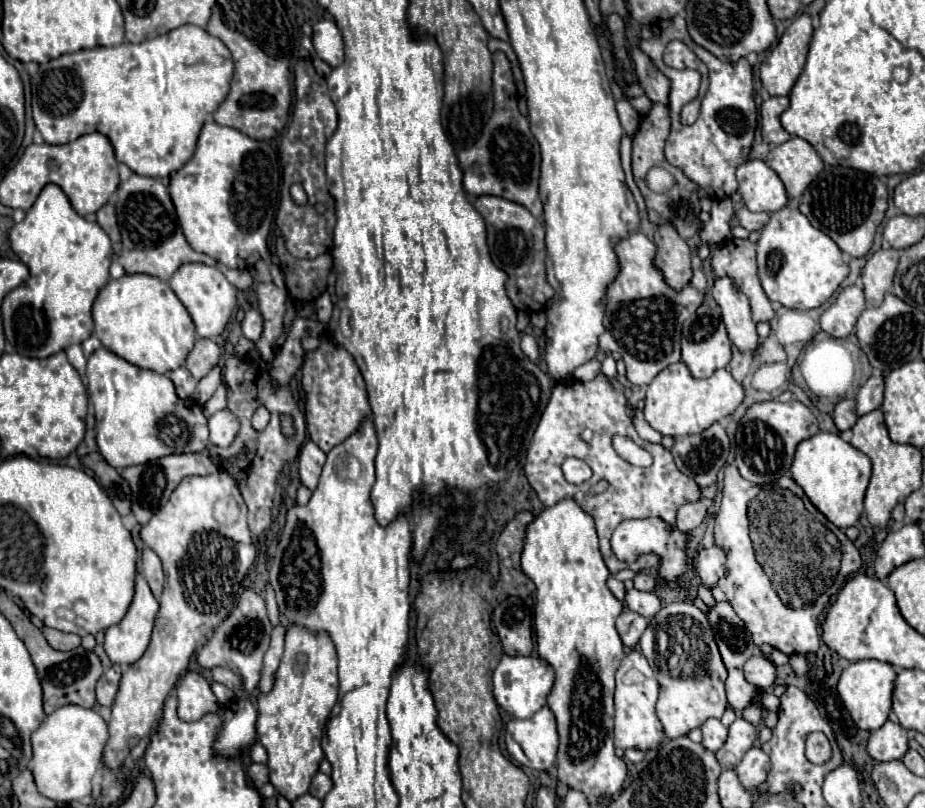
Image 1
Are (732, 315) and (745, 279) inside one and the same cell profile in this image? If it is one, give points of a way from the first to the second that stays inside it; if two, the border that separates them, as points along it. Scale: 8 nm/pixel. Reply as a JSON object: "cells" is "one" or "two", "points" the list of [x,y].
{"cells":"two","points":[[722,273],[729,275],[741,289],[741,292],[747,295],[752,319],[756,323]]}

